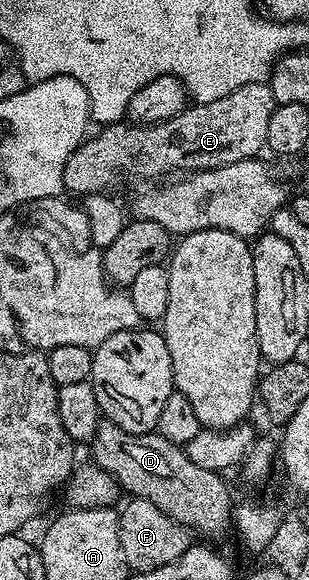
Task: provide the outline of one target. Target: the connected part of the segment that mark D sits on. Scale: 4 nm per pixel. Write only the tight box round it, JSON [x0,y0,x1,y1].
[90,421,234,539]

